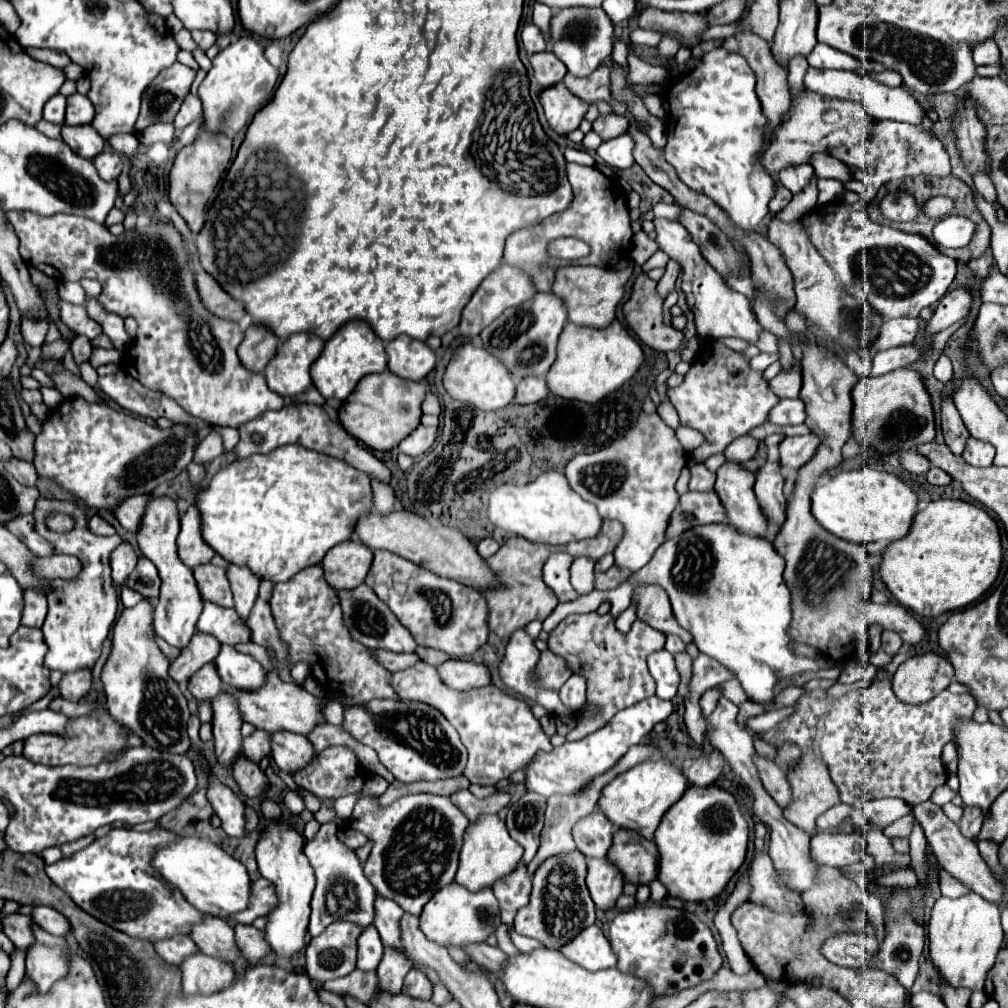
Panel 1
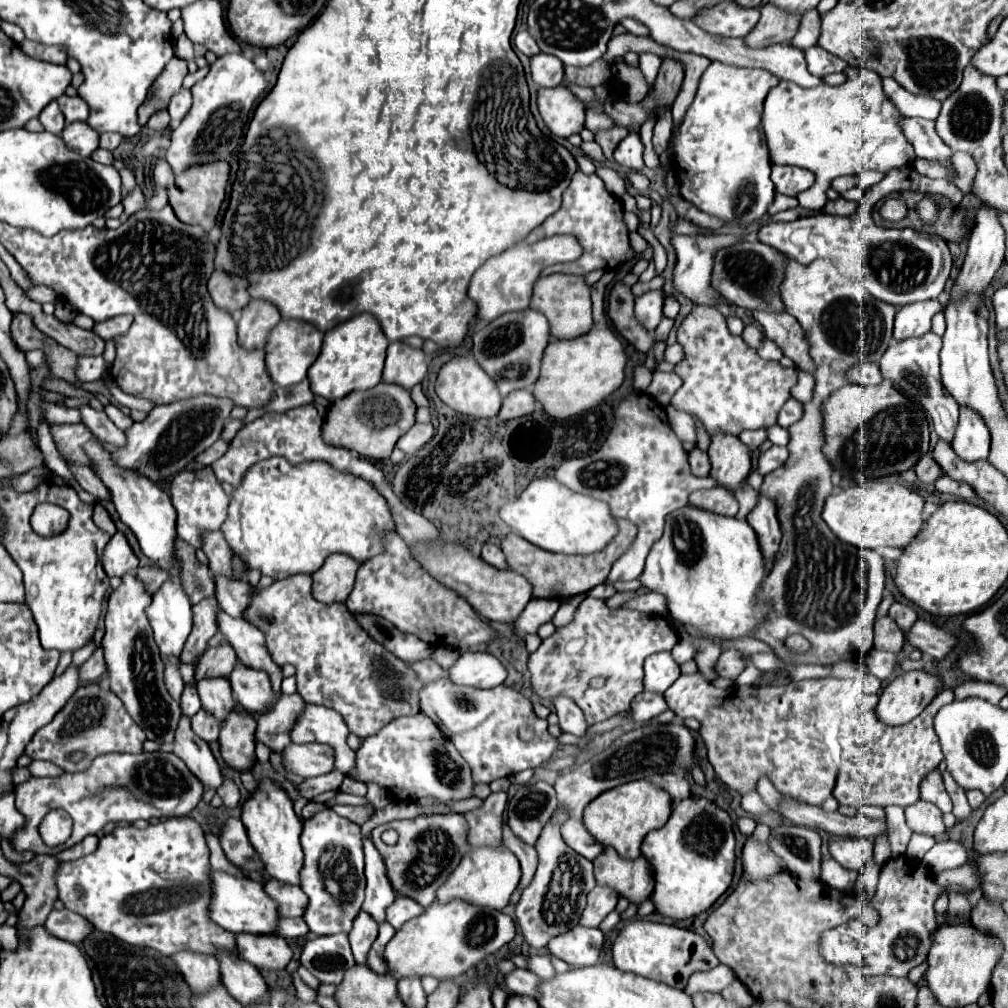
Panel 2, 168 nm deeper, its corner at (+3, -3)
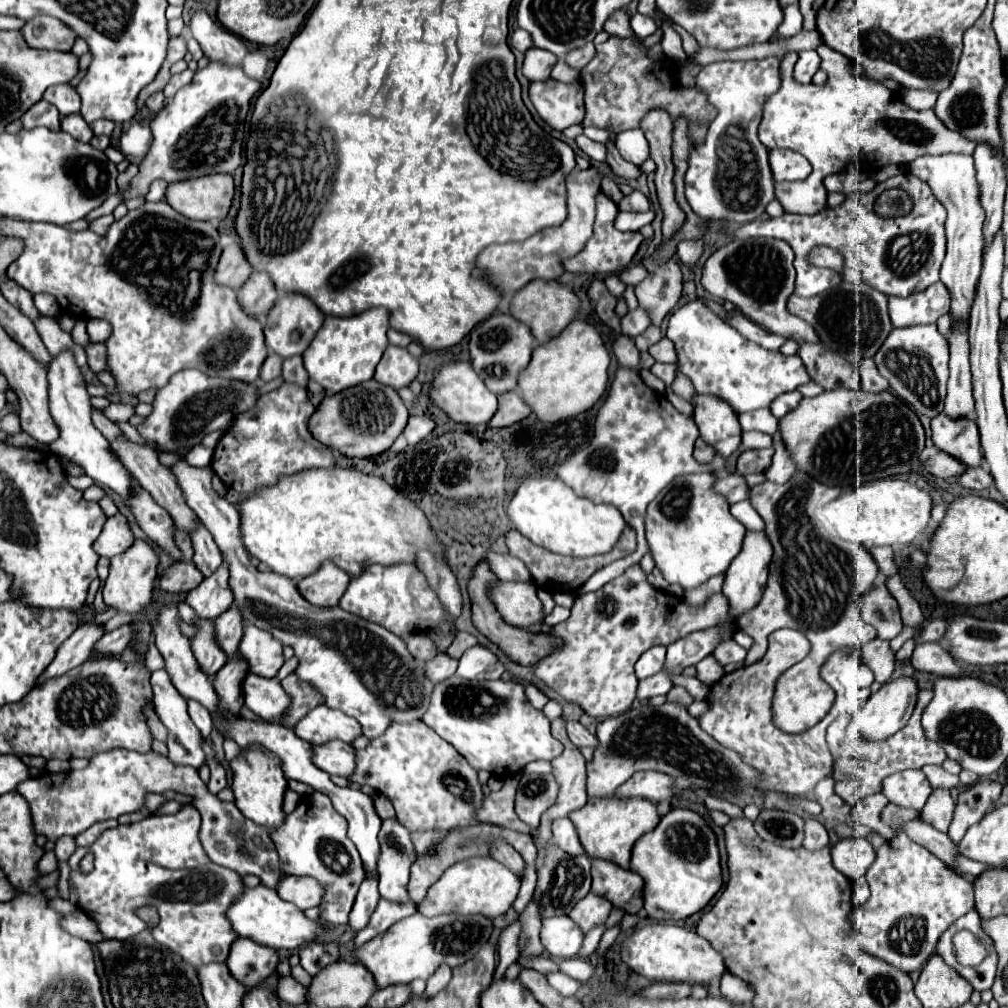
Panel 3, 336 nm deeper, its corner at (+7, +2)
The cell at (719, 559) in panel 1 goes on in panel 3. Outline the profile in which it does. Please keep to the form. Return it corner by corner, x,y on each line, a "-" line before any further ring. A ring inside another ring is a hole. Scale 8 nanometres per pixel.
683,475
677,481
671,483
671,487
667,487
667,491
663,491
659,495
659,499
655,499
655,503
651,503
651,507
647,507
645,531
647,531
647,543
651,549
655,567
663,573
665,581
671,585
677,583
685,591
689,591
689,589
703,585
705,581
709,581
715,575
727,573
731,561
741,551
741,543
745,537
745,525
731,515
729,503
721,495
715,495
711,491
711,487
715,483
715,479
711,479
711,475

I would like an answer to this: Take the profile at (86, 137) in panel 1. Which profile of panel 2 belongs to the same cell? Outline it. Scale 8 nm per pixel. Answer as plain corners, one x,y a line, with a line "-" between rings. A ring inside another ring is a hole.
73,122
67,124
61,132
65,144
79,152
81,156
91,156
91,152
95,148
99,148
99,134
95,130
91,130
91,126
87,122

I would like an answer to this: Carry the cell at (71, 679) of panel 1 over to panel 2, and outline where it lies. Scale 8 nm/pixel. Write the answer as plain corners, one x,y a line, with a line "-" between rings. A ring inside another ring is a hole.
97,648
97,650
91,654
91,658
81,666
79,678
81,678
83,684
87,684
87,682
97,682
97,680
103,676
105,670
107,670
107,664
105,664
105,658
103,658
103,648

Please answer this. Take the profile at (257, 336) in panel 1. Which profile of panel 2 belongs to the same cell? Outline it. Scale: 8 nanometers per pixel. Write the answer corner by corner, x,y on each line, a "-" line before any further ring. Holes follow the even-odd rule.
251,298
239,318
239,344
247,350
263,348
269,332
275,328
275,324
279,324
279,320
279,310
273,304

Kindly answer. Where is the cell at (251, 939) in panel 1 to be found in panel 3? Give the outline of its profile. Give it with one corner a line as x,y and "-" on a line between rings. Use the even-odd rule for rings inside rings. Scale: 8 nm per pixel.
239,937
231,945
227,957
227,967
241,983
261,983
271,973
277,971
279,951
261,943
255,943
249,937

